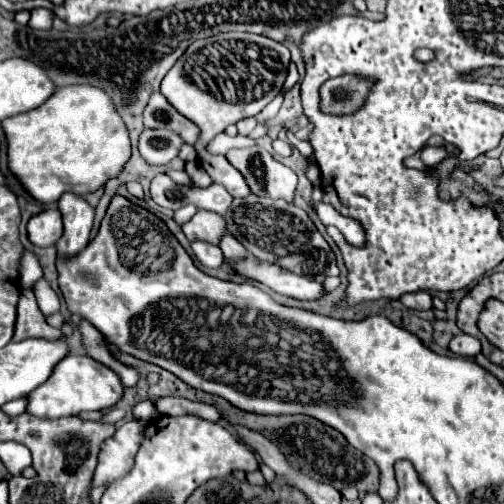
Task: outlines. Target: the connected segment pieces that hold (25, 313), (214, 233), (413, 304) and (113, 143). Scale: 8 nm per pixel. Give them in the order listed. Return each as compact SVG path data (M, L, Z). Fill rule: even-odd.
M20 290L20 300L16 308L16 330L14 338L16 342L26 338L46 338L46 340L58 340L62 332L58 328L52 328L46 324L44 314L40 312L34 292L32 290Z
M196 212L192 220L182 224L182 230L188 240L204 240L210 244L218 244L220 236L226 230L226 222L216 212Z
M404 294L400 302L410 310L430 310L432 308L432 296L430 294Z
M62 86L58 88L48 102L38 106L36 110L12 116L2 122L6 138L8 138L8 158L10 158L10 170L20 178L24 188L38 200L38 202L56 202L64 192L74 194L88 194L104 186L110 178L116 178L122 172L122 166L132 156L132 146L128 138L128 130L116 114L116 108L112 106L112 98L104 94L104 90L96 86Z

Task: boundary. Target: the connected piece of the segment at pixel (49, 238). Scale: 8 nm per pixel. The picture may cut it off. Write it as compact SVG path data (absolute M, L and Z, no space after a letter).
M48 208L28 222L28 238L36 246L52 246L62 236L62 214L56 208Z

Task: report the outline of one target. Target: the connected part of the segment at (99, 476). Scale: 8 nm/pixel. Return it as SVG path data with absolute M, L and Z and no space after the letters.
M143 419L128 421L102 444L98 468L94 472L94 486L102 486L106 482L112 484L132 468L134 456L140 448L142 432L148 424L149 420Z

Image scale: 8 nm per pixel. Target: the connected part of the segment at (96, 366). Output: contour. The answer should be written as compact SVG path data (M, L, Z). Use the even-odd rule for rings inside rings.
M70 354L60 362L60 366L56 366L52 378L48 378L44 386L38 386L28 396L28 412L38 418L62 418L90 410L108 410L122 398L122 394L124 394L124 384L116 372L92 360L90 356Z

